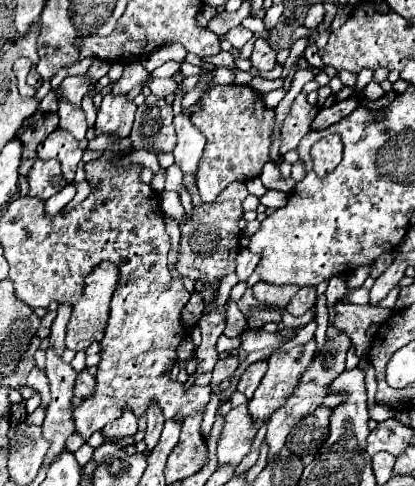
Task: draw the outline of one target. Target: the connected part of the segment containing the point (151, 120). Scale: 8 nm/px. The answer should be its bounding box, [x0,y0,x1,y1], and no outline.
[129,95,175,151]

